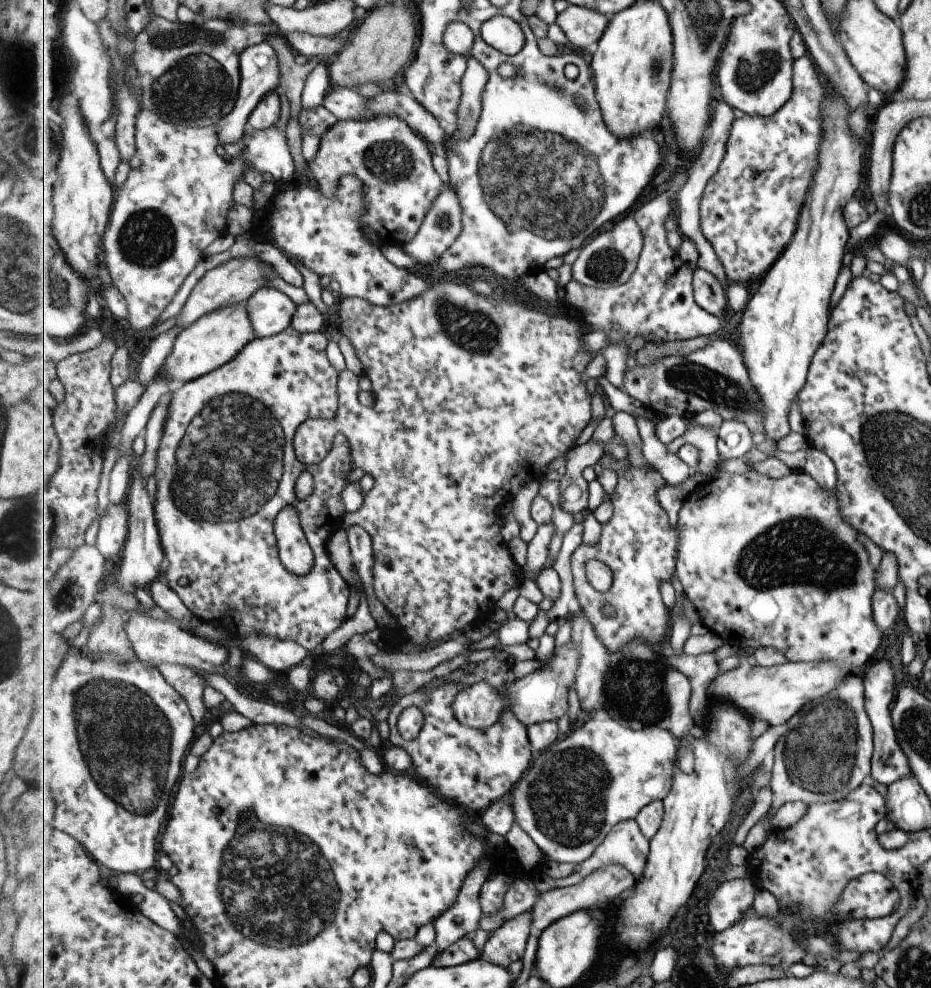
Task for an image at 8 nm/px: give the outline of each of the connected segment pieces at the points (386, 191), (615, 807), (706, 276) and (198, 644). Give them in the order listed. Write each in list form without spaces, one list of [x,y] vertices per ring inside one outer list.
[[[377,115],[372,119],[367,119],[366,121],[337,121],[335,126],[331,128],[327,135],[322,136],[322,141],[320,144],[320,149],[318,150],[317,158],[308,164],[308,167],[311,170],[311,177],[316,179],[316,182],[321,191],[324,192],[324,195],[327,198],[333,199],[337,191],[340,190],[340,180],[341,177],[345,175],[356,175],[359,177],[364,184],[364,192],[366,193],[366,211],[360,220],[360,225],[364,228],[365,226],[369,226],[372,230],[377,234],[377,238],[380,240],[382,244],[399,244],[406,245],[408,242],[411,242],[416,238],[417,232],[419,232],[419,228],[421,228],[421,224],[423,224],[423,218],[427,216],[429,212],[429,208],[431,208],[431,204],[437,198],[437,195],[444,189],[446,185],[441,180],[441,176],[439,176],[439,172],[433,168],[433,160],[431,160],[431,152],[429,152],[429,147],[427,146],[427,142],[423,140],[423,138],[419,138],[419,134],[415,134],[409,124],[405,122],[401,117],[390,117],[387,115]]]
[[[593,717],[589,719],[583,726],[577,728],[572,733],[568,733],[563,739],[557,741],[544,751],[536,753],[530,769],[523,775],[523,778],[516,784],[515,789],[508,798],[513,798],[513,808],[516,814],[516,822],[520,828],[525,831],[528,836],[536,843],[541,850],[545,859],[555,860],[557,862],[573,862],[578,866],[584,863],[593,853],[604,843],[607,835],[620,822],[627,819],[635,819],[649,803],[653,801],[667,798],[672,791],[674,783],[674,771],[677,768],[678,753],[680,752],[680,742],[675,738],[669,730],[661,730],[661,728],[645,728],[641,732],[637,732],[637,728],[633,730],[631,726],[625,726],[621,722],[617,722],[617,718],[613,717]]]
[[[699,268],[695,270],[694,292],[696,301],[708,313],[723,316],[723,312],[729,308],[726,286],[711,271]]]
[[[135,615],[127,623],[126,631],[131,636],[137,658],[157,666],[163,663],[175,663],[222,675],[229,662],[227,647],[186,631],[175,624],[175,621],[155,620],[148,616]]]

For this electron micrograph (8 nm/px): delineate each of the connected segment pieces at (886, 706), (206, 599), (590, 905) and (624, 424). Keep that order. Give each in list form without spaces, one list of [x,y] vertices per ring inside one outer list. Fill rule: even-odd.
[[[885,660],[871,663],[867,669],[861,671],[864,685],[864,709],[872,726],[873,752],[870,758],[870,776],[868,781],[875,781],[882,785],[890,785],[903,776],[911,777],[912,772],[905,753],[899,748],[896,741],[896,732],[893,730],[890,707],[893,700],[893,672]]]
[[[292,326],[284,330],[281,334],[272,337],[255,338],[249,343],[239,355],[224,367],[218,368],[200,379],[195,379],[175,386],[172,394],[168,395],[171,399],[169,418],[165,421],[163,436],[157,452],[157,463],[155,478],[157,489],[154,494],[154,511],[162,538],[163,550],[168,562],[168,567],[164,579],[169,586],[182,598],[187,608],[199,618],[203,623],[225,629],[241,637],[257,635],[262,633],[266,637],[279,639],[282,641],[295,641],[312,652],[319,645],[323,644],[326,636],[338,630],[338,628],[349,618],[348,608],[352,596],[352,590],[345,580],[340,569],[336,567],[332,559],[331,550],[328,544],[332,540],[333,534],[339,529],[346,527],[346,508],[342,499],[349,480],[349,472],[354,469],[354,452],[348,437],[343,433],[337,433],[325,457],[319,462],[308,465],[297,456],[295,436],[301,427],[302,422],[309,419],[334,419],[340,408],[339,380],[340,373],[327,358],[327,338],[321,331],[316,333],[301,334]],[[209,442],[213,442],[213,452],[209,450]],[[309,471],[315,477],[315,490],[307,501],[300,501],[297,498],[296,482],[303,472]],[[293,505],[300,516],[300,521],[308,538],[309,544],[314,552],[315,564],[309,574],[299,576],[294,572],[288,571],[280,557],[280,548],[275,530],[275,519],[277,515],[288,506]]]
[[[611,865],[599,869],[591,874],[591,876],[584,878],[579,884],[570,887],[559,887],[558,889],[543,893],[531,911],[532,930],[540,933],[549,928],[549,925],[553,924],[556,920],[569,916],[571,913],[603,908],[609,900],[619,898],[625,890],[634,888],[636,883],[636,876],[628,868],[625,868],[623,865]]]
[[[618,411],[612,418],[615,434],[621,436],[628,446],[630,458],[635,461],[634,466],[640,469],[648,468],[648,461],[643,458],[642,450],[644,442],[640,433],[640,428],[636,418],[625,411]]]

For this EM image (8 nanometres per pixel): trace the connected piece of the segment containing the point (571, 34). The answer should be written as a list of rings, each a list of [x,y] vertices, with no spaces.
[[[570,5],[561,11],[556,23],[581,50],[593,50],[608,30],[611,18],[600,12],[579,5]]]

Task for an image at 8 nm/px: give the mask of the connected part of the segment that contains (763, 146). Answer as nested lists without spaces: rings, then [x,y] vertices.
[[[803,55],[794,64],[793,96],[779,112],[770,117],[751,116],[735,119],[727,143],[724,161],[709,179],[700,204],[700,229],[711,242],[726,268],[729,282],[745,286],[749,280],[760,280],[784,254],[796,234],[802,200],[817,164],[820,130],[819,105],[823,84],[813,68],[813,62]]]

